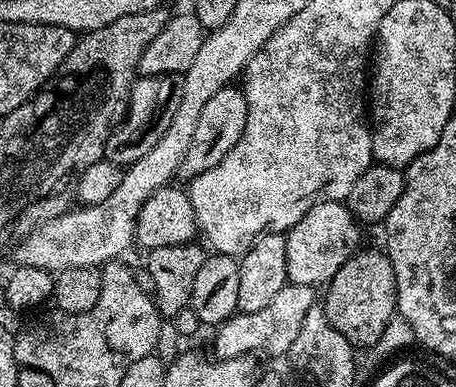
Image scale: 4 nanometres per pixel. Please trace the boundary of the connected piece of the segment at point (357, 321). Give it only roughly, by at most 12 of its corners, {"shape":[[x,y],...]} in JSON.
{"shape":[[360,249],[321,306],[356,349],[374,348],[396,314],[382,250]]}

